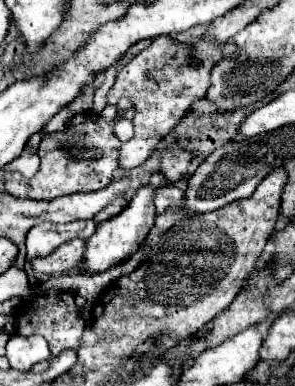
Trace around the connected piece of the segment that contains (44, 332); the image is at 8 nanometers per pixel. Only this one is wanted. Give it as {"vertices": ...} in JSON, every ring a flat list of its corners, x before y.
{"vertices":[[60,292,60,294,42,294,34,296,26,302,26,310,18,318,18,334,40,334,48,340,52,356,58,356,62,350,72,348,76,350,82,342,82,332,86,328,86,322,78,316,78,308,74,304,74,294]]}

